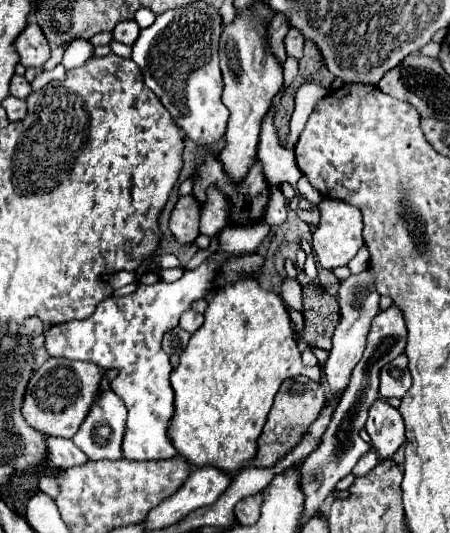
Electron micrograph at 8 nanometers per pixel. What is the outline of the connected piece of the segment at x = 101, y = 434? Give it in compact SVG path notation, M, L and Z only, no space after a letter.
M102 382L102 392L100 398L96 398L88 420L80 426L80 430L72 436L74 444L90 458L90 460L120 460L122 456L122 436L126 428L126 406L120 402L120 398L110 390L108 382Z

